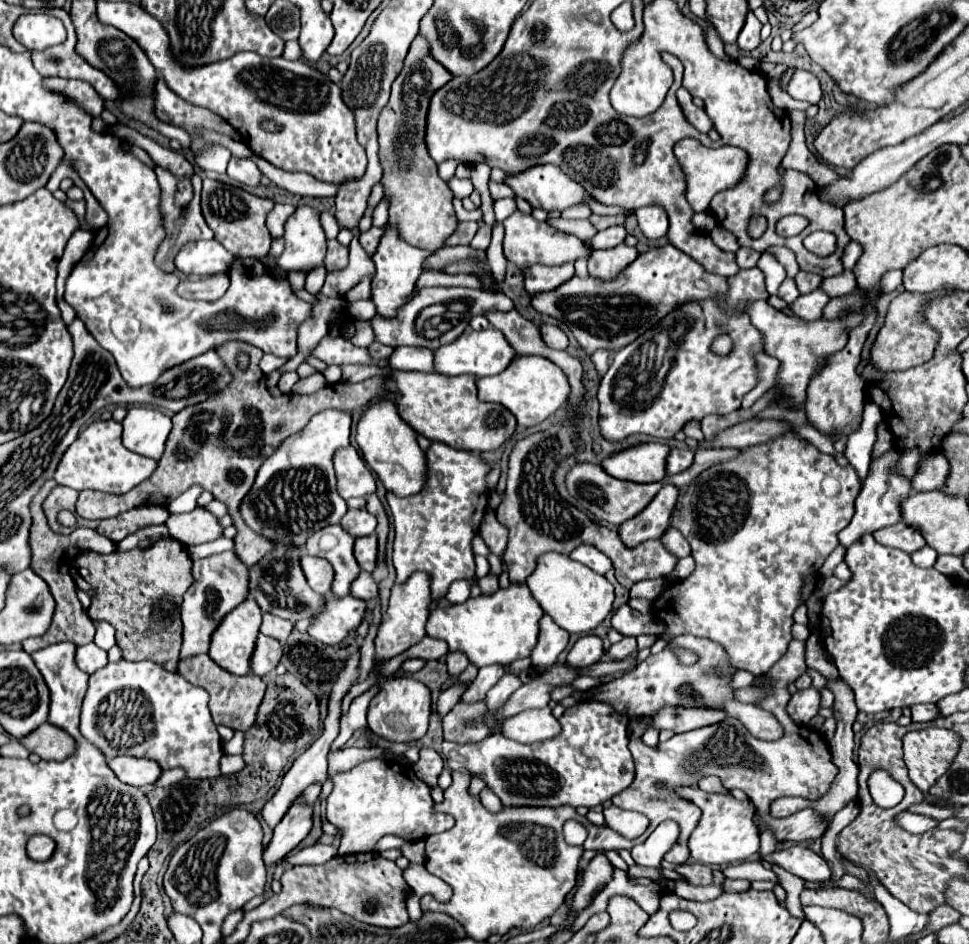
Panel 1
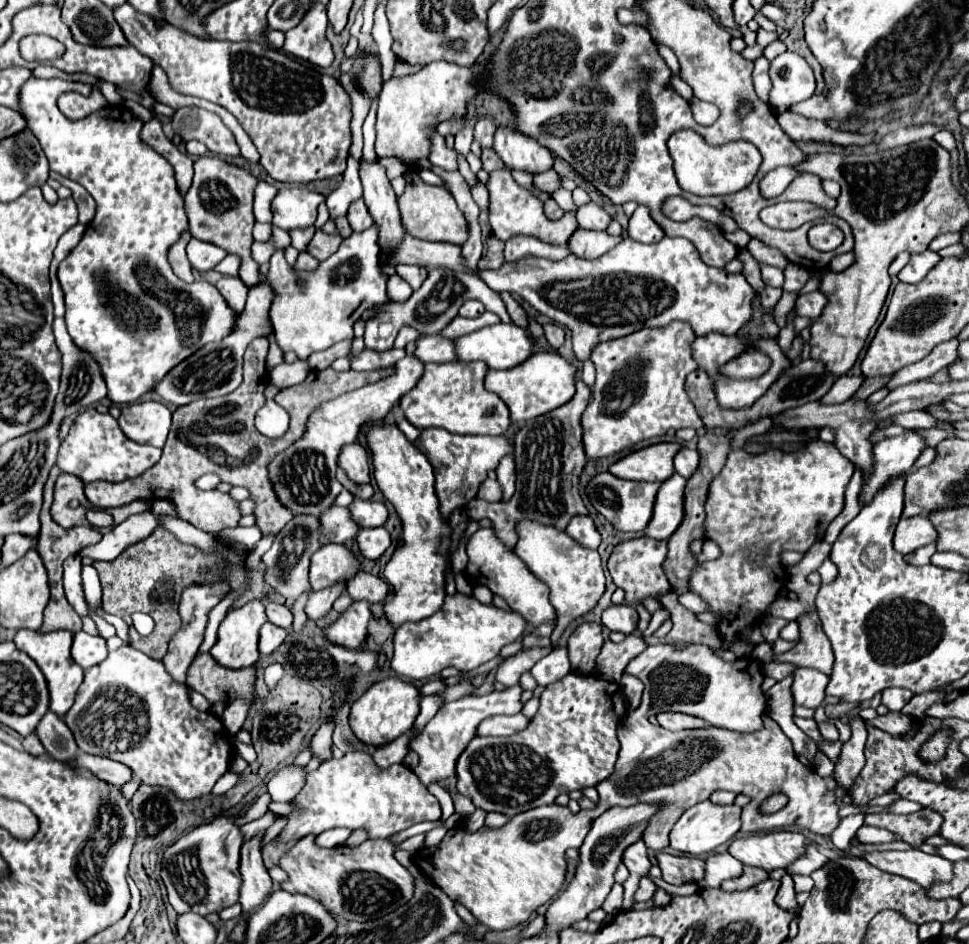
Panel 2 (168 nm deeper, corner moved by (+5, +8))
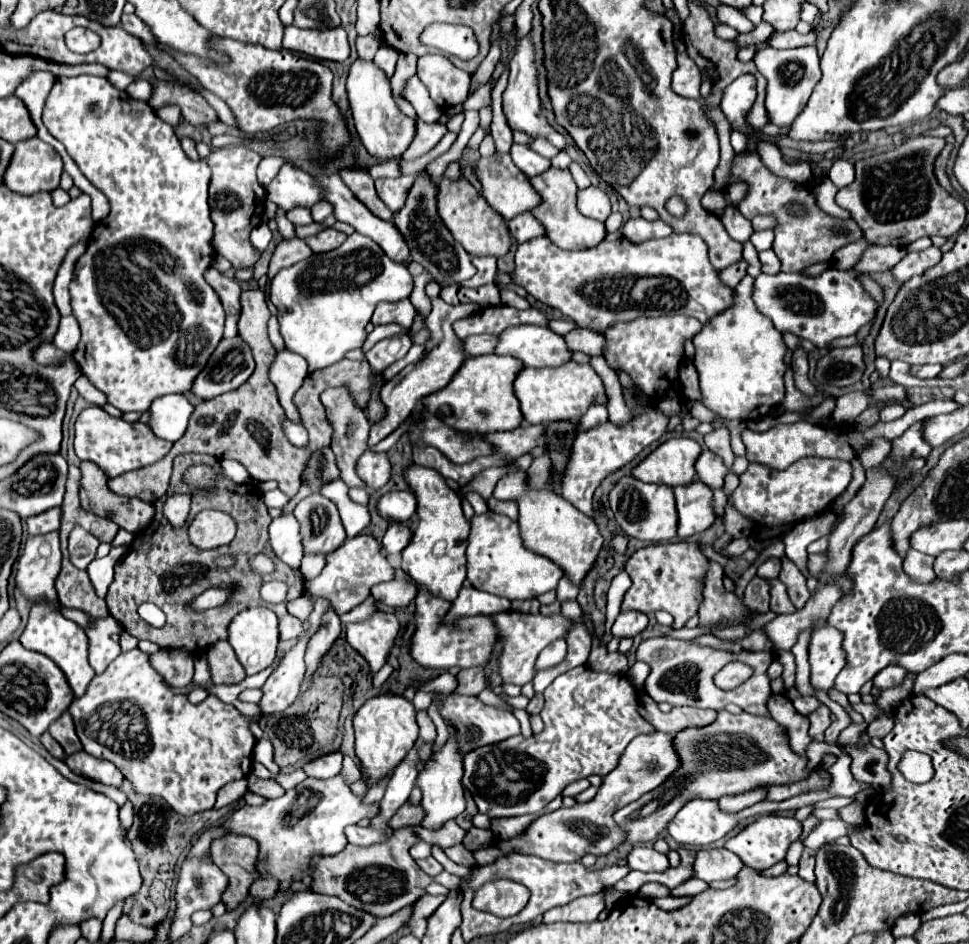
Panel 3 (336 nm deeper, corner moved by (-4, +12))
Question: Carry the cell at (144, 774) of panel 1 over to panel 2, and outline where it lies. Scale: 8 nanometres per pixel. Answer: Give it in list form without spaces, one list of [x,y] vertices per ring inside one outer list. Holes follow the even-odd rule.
[[[80,753],[74,759],[74,765],[82,767],[82,769],[88,769],[98,779],[102,779],[106,783],[114,783],[114,785],[124,785],[132,779],[132,773],[126,765],[118,765],[118,761],[112,761],[108,757],[96,757],[96,755]]]

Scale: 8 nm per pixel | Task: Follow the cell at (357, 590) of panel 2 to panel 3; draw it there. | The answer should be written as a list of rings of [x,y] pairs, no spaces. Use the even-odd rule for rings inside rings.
[[[397,579],[379,583],[375,585],[375,589],[371,589],[371,597],[375,597],[387,607],[407,607],[415,599],[415,595],[417,595],[417,587],[413,583],[397,581]]]

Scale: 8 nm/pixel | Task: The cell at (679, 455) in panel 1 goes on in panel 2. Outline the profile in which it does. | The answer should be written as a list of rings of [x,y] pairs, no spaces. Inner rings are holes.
[[[682,447],[680,453],[674,457],[674,467],[676,467],[676,473],[680,473],[682,477],[688,479],[690,473],[694,473],[694,469],[698,469],[698,451]]]

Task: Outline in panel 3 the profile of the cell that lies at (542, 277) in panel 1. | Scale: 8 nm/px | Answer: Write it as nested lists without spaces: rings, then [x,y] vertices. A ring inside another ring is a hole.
[[[523,213],[519,217],[513,217],[507,225],[509,225],[511,237],[517,243],[525,243],[525,241],[531,241],[535,237],[543,237],[545,235],[543,225],[531,213]]]

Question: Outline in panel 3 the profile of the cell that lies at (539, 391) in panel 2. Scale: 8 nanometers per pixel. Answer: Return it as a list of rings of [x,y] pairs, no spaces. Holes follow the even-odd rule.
[[[567,361],[559,367],[525,367],[519,371],[515,379],[515,395],[521,403],[523,417],[537,425],[547,421],[561,421],[561,419],[579,419],[593,401],[607,401],[601,377],[589,363],[575,363]]]

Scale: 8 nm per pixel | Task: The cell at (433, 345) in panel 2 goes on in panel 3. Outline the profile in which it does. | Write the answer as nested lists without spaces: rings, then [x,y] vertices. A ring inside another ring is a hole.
[[[471,335],[461,339],[461,347],[469,357],[477,357],[477,355],[485,355],[491,353],[495,347],[495,337],[493,335]]]

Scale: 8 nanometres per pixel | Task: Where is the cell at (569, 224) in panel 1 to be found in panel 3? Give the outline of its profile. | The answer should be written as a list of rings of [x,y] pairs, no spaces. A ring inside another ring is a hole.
[[[551,167],[545,173],[533,177],[531,183],[539,191],[539,195],[543,197],[543,205],[539,205],[539,209],[535,209],[533,215],[543,223],[547,237],[551,241],[555,241],[557,247],[561,247],[565,251],[579,251],[579,249],[597,247],[605,239],[605,235],[607,235],[605,225],[595,221],[595,219],[581,215],[581,211],[577,209],[577,197],[575,197],[577,185],[575,185],[569,169]]]

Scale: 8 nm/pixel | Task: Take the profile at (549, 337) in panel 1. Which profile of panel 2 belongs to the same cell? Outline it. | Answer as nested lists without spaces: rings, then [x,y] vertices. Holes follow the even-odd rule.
[[[548,323],[548,325],[544,325],[544,337],[548,339],[548,343],[554,347],[554,349],[558,349],[562,343],[564,343],[564,329],[560,327],[560,325],[554,325],[554,323]]]

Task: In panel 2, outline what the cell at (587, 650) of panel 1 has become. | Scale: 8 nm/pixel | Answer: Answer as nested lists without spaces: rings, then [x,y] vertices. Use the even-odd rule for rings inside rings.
[[[582,623],[572,633],[572,637],[568,639],[572,671],[582,673],[582,675],[590,675],[594,671],[594,667],[596,667],[596,657],[600,655],[602,645],[604,645],[602,625]]]

